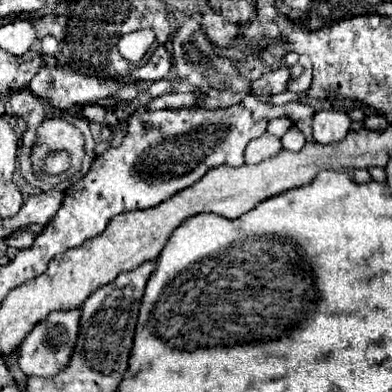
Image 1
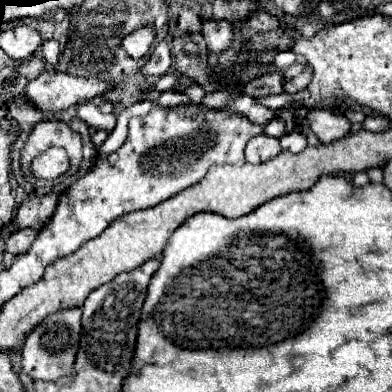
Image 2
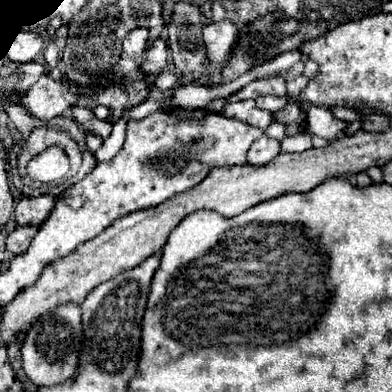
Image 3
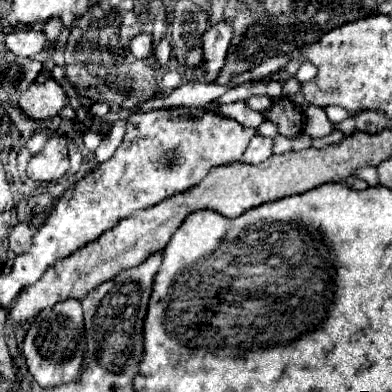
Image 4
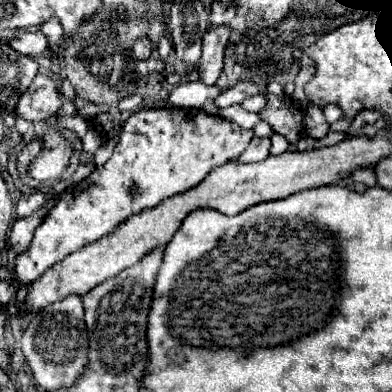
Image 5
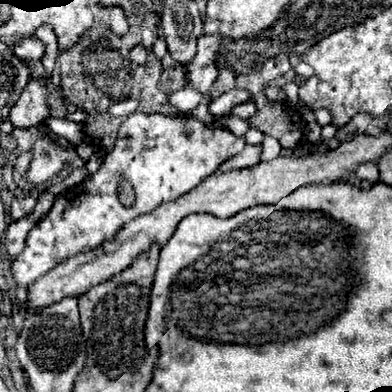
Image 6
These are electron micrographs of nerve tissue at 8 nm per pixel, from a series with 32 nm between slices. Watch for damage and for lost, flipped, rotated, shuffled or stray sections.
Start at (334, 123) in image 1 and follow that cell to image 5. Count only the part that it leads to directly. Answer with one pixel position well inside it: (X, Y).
(317, 127)

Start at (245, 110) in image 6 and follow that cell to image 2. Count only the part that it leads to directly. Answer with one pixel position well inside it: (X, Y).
(367, 61)

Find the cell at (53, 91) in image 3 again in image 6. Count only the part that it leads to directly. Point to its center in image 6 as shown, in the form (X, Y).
(33, 110)

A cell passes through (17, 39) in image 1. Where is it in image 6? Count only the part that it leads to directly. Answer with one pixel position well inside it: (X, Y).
(29, 48)

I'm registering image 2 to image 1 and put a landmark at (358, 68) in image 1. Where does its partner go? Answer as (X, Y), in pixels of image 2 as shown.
(361, 69)

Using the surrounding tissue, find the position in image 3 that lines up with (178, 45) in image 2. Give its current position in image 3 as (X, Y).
(175, 43)

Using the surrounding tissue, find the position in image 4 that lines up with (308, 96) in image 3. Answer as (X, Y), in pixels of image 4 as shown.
(304, 96)

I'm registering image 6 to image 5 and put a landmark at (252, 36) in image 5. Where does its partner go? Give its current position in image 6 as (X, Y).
(247, 41)

